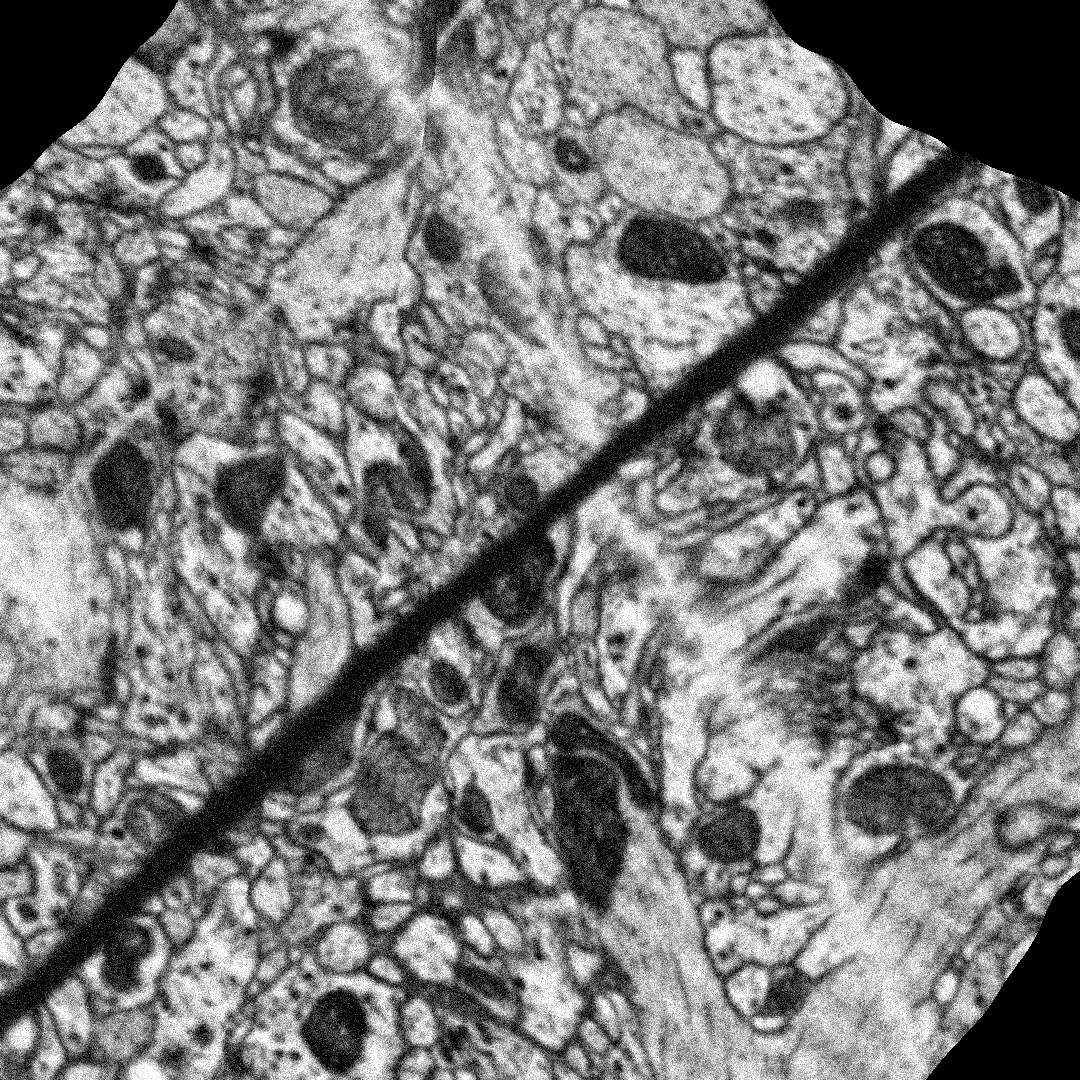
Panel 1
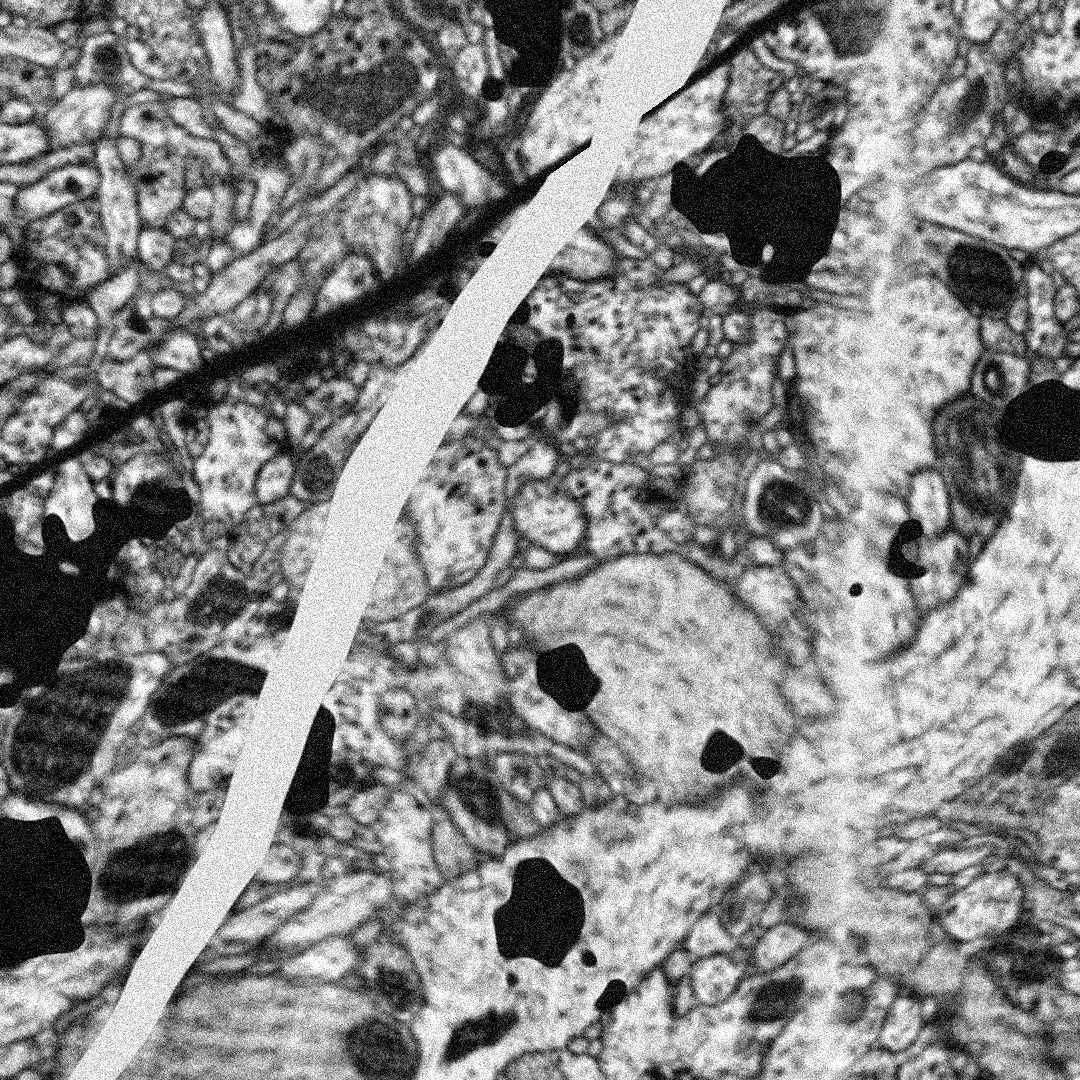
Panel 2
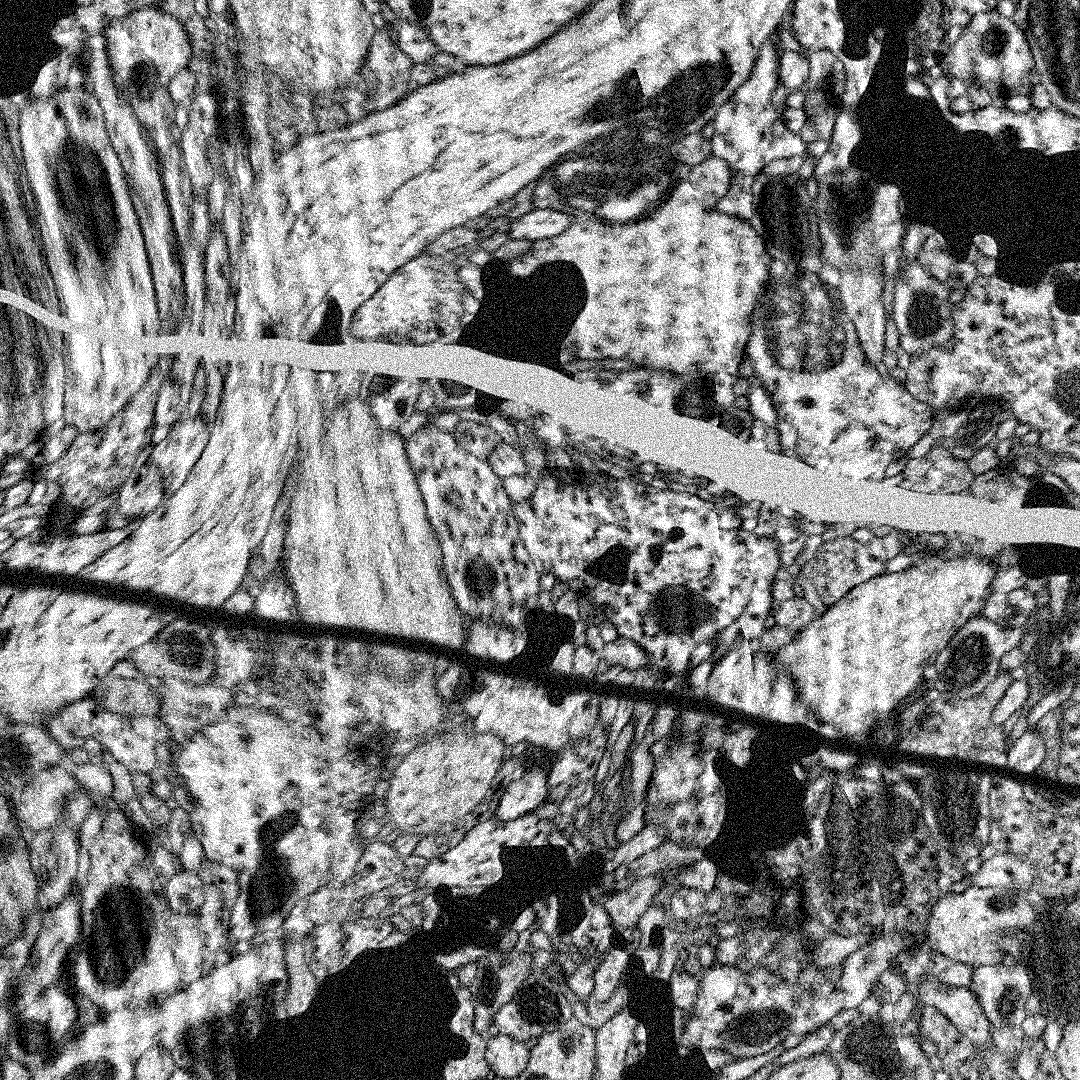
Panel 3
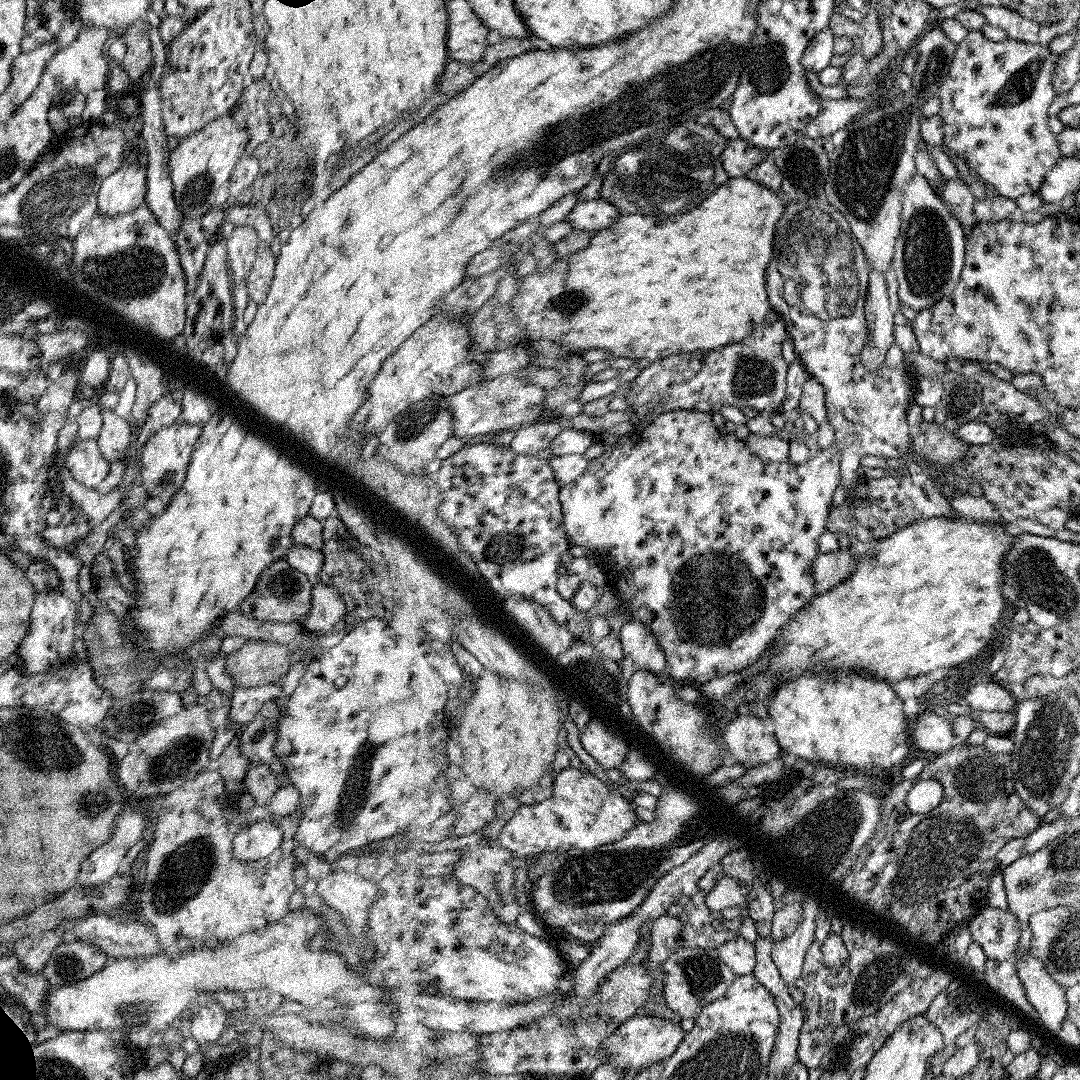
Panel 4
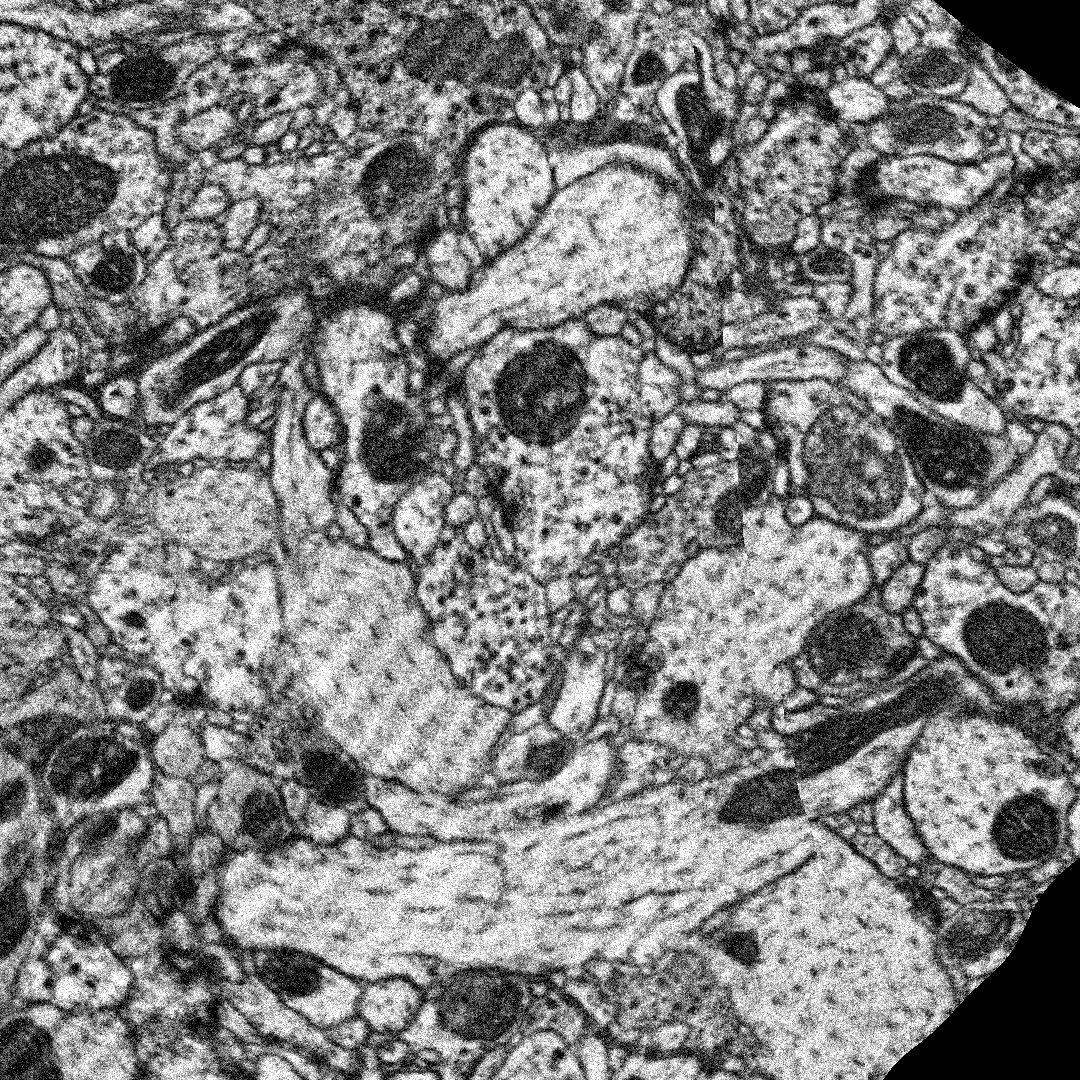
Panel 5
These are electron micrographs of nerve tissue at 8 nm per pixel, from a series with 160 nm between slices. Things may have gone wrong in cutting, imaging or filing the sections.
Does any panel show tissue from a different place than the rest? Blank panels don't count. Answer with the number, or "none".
1

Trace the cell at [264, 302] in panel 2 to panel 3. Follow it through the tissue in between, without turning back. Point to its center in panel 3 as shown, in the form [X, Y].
[627, 908]

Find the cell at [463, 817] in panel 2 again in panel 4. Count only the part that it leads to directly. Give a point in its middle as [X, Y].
[280, 594]

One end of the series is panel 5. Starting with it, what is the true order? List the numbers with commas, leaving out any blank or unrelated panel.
5, 4, 3, 2

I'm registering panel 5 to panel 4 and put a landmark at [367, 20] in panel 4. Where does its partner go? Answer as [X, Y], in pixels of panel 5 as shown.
[842, 972]

